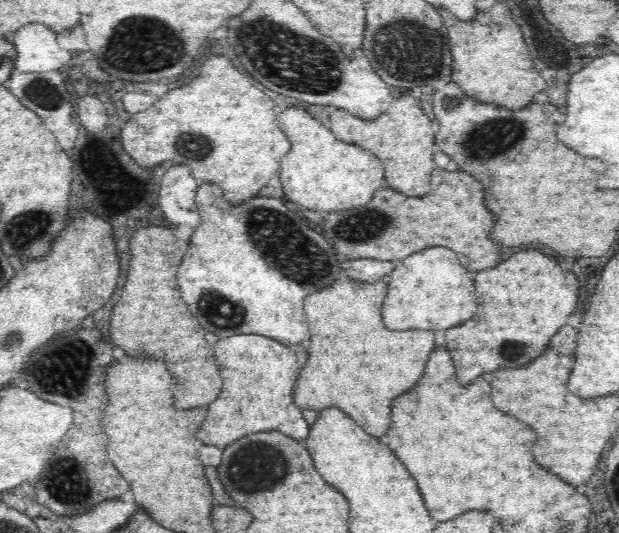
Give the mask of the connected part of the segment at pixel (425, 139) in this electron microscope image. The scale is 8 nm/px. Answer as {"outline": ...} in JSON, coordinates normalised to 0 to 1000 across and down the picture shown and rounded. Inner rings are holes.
{"outline":[[[661,176],[635,188],[630,199],[632,203],[619,210],[609,225],[580,221],[559,206],[536,203],[532,210],[535,225],[528,233],[546,263],[609,289],[622,311],[622,330],[632,353],[664,368],[690,364],[696,345],[700,289],[703,289],[696,278],[703,274],[704,259],[696,225],[687,218],[677,188]]]}

